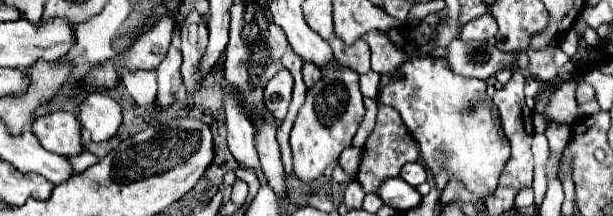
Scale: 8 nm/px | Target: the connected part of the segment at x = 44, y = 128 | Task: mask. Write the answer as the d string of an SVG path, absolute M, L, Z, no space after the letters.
M56 110L44 116L38 116L32 122L32 132L42 144L42 148L62 154L62 156L74 156L82 152L80 142L80 122L72 112Z

